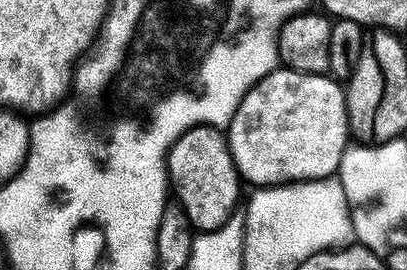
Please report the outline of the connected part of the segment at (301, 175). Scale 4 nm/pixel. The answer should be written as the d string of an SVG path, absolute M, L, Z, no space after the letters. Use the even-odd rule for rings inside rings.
M281 66L275 71L271 71L266 77L262 77L262 81L258 81L246 93L246 97L242 97L242 101L238 105L238 109L234 113L234 117L226 128L226 138L228 141L228 152L232 155L232 160L236 166L236 171L240 175L241 180L245 184L253 183L253 188L262 187L278 187L285 183L303 183L305 179L326 179L335 176L340 170L340 162L342 161L342 153L350 146L350 128L348 126L348 110L344 104L345 88L341 86L337 80L323 75L307 75L301 71L291 71L286 66Z

